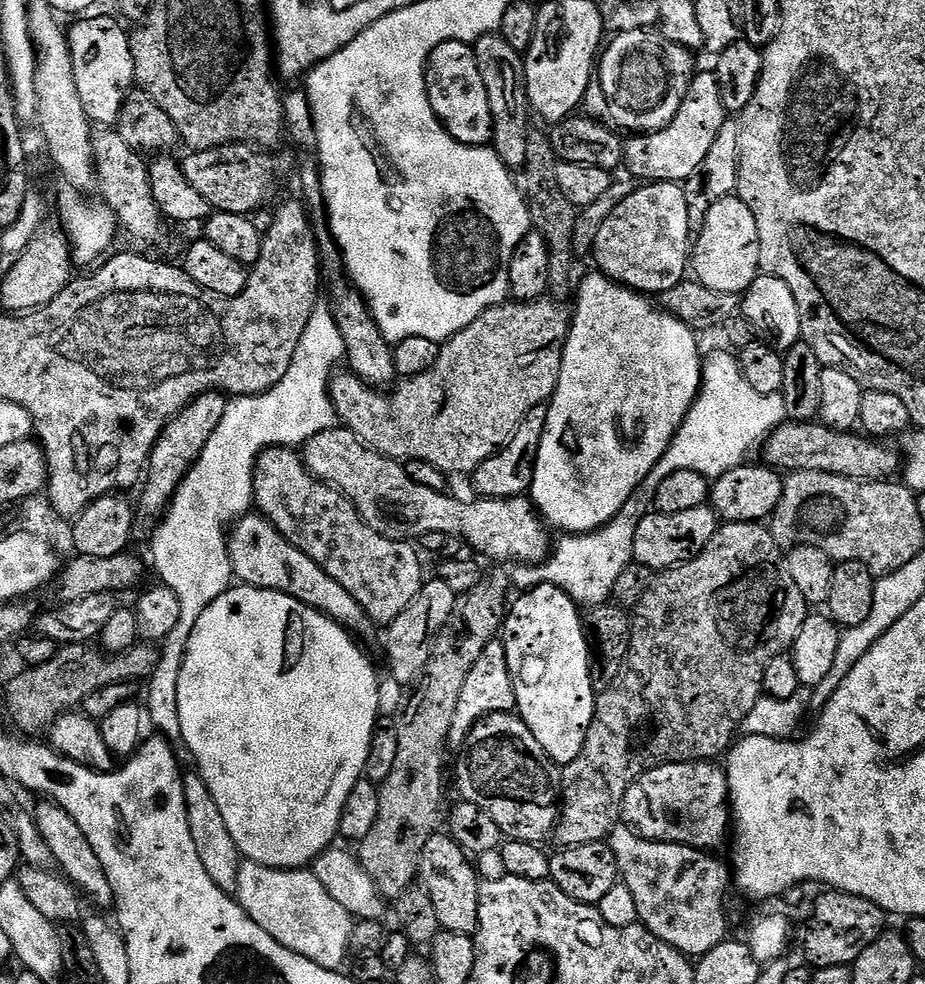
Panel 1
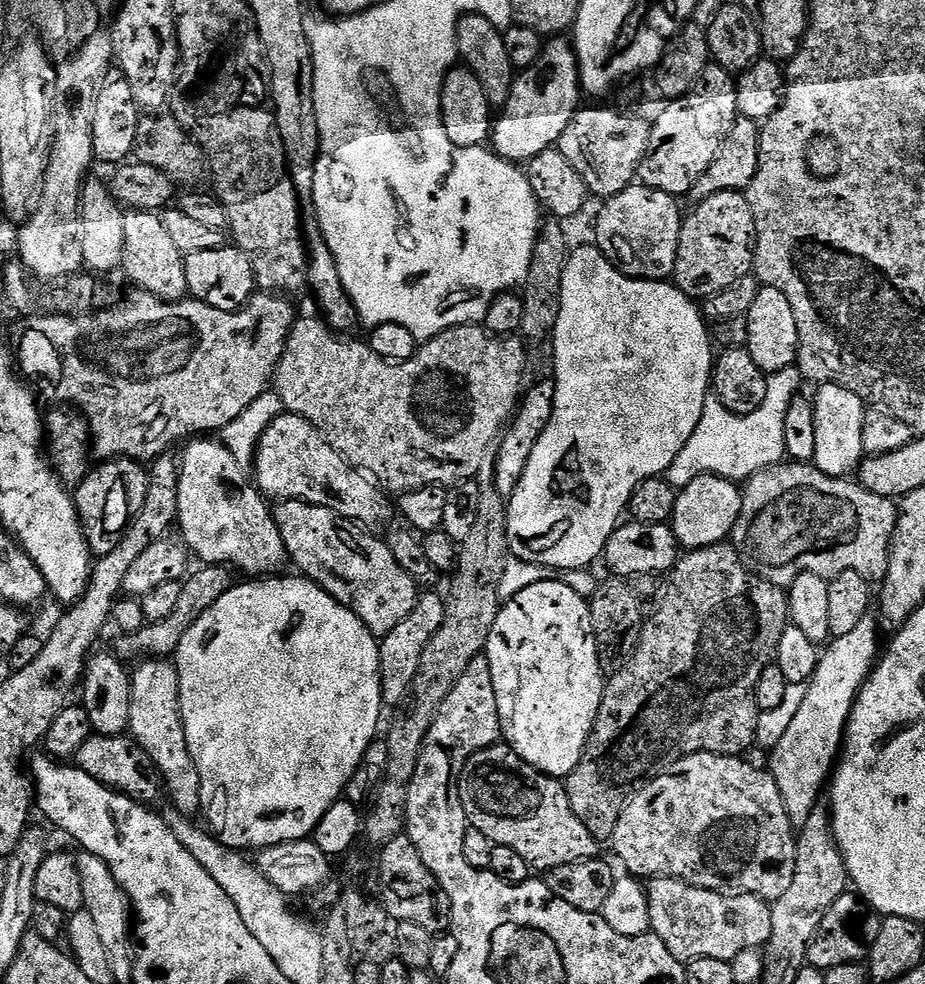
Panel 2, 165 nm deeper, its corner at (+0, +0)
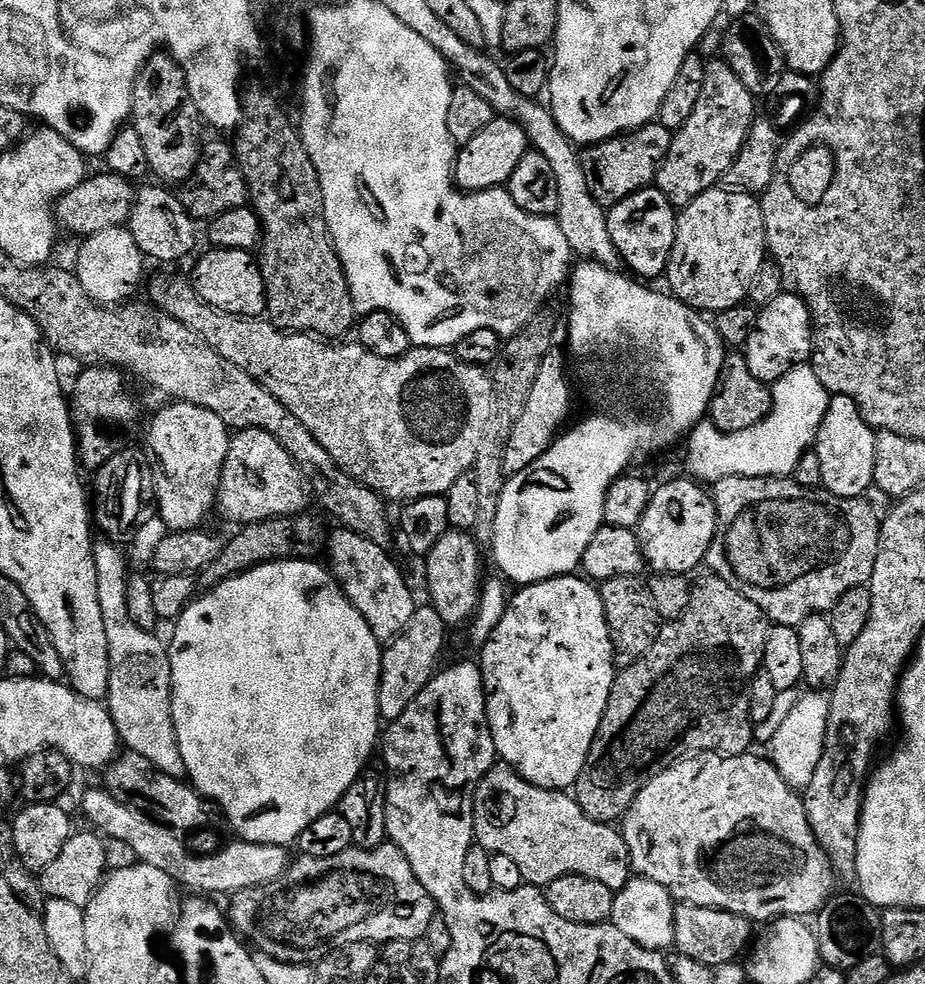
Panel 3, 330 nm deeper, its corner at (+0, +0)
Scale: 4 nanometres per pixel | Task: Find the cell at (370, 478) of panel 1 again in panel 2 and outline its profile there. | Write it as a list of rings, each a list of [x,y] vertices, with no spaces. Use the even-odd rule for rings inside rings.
[[[281,414],[266,426],[256,447],[255,468],[255,487],[269,501],[301,500],[329,508],[365,530],[380,530],[376,528],[390,523],[392,512],[394,516],[389,493],[360,469],[352,467],[341,452],[330,446],[324,433],[301,416]]]

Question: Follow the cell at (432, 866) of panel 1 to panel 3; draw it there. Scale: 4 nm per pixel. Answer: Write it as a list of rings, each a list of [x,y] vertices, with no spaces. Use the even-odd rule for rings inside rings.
[[[386,842],[374,850],[353,846],[347,848],[342,854],[334,854],[334,858],[310,858],[309,856],[301,855],[299,859],[300,861],[297,864],[295,861],[280,880],[270,882],[266,886],[251,888],[245,892],[237,892],[231,897],[232,909],[227,909],[226,915],[233,929],[242,934],[245,941],[251,942],[253,940],[260,947],[259,951],[265,956],[272,956],[275,960],[281,960],[287,964],[315,966],[321,960],[325,960],[335,948],[340,948],[343,944],[366,942],[367,944],[381,946],[391,940],[419,941],[421,938],[427,937],[430,922],[437,919],[438,909],[435,902],[430,898],[426,886],[422,886],[422,882],[418,882],[414,870],[410,870],[410,862],[406,862],[406,854],[402,854],[402,850],[398,850],[398,846],[394,843]]]

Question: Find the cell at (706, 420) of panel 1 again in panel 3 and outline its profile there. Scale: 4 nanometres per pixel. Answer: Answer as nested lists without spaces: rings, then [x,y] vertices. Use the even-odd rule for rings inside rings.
[[[811,363],[799,364],[782,379],[771,385],[772,409],[758,426],[750,430],[723,432],[705,418],[687,437],[688,468],[700,482],[715,482],[735,476],[779,476],[788,478],[795,473],[798,462],[815,445],[822,418],[828,409],[829,392],[818,382]]]

